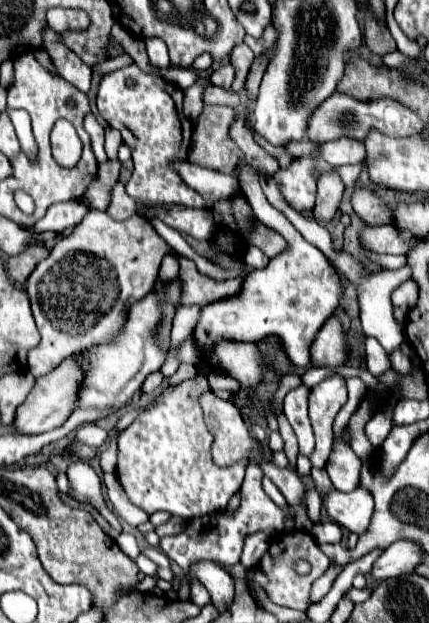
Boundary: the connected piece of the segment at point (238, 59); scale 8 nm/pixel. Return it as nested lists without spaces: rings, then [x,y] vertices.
[[[239,44],[239,46],[233,48],[233,52],[231,52],[231,64],[235,66],[237,74],[235,74],[235,82],[233,82],[231,88],[235,92],[239,92],[243,88],[247,72],[249,72],[249,68],[253,64],[253,58],[255,56],[253,56],[253,52],[251,52],[251,48],[247,44]]]

